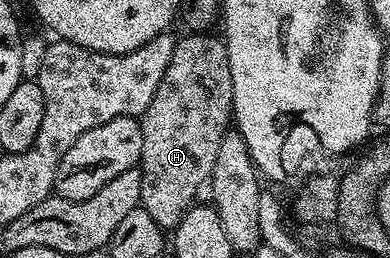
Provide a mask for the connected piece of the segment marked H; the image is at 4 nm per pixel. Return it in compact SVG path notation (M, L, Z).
M186 33L183 39L179 38L174 44L174 52L172 53L172 61L168 61L168 69L164 69L164 77L160 81L160 85L156 89L156 97L152 97L152 105L148 105L148 109L140 116L142 125L142 136L144 137L144 149L142 150L142 162L140 170L142 173L142 206L148 213L152 213L152 221L156 221L156 225L160 225L163 229L173 229L177 227L178 222L186 216L186 212L190 210L194 199L198 195L198 190L207 186L212 169L216 165L216 152L220 149L220 141L224 141L224 133L231 130L232 116L234 113L234 90L232 89L232 69L228 61L228 53L226 52L226 44L221 38L217 39L214 33Z

